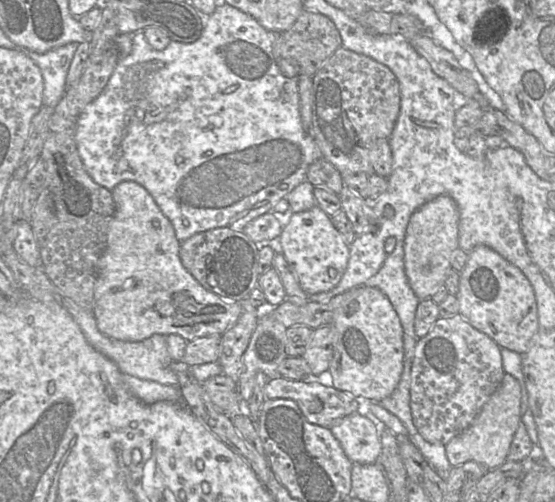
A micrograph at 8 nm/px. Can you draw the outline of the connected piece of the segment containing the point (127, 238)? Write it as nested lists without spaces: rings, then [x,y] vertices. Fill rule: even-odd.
[[[123,181],[112,190],[115,213],[107,243],[98,261],[94,287],[93,314],[99,331],[111,338],[139,342],[154,334],[179,335],[187,341],[222,335],[236,324],[241,314],[239,302],[228,302],[206,290],[182,265],[172,223],[162,213],[149,192],[134,181]]]

